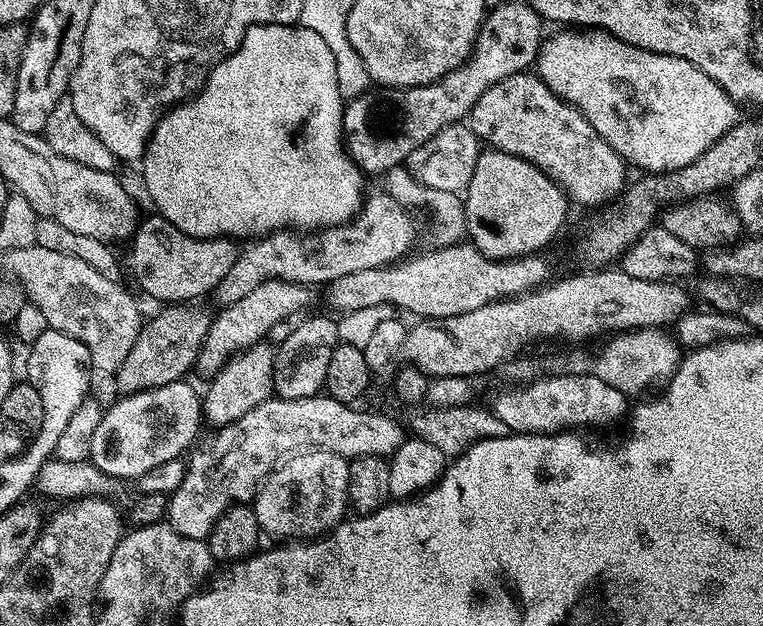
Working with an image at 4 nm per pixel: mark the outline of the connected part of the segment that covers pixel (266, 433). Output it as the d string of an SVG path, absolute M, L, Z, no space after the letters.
M321 394L310 398L273 398L199 441L190 452L182 486L168 496L166 523L186 538L207 541L217 518L233 504L248 504L269 472L285 458L309 450L338 454L349 462L363 456L391 458L404 445L406 428L392 416L359 412L359 407Z

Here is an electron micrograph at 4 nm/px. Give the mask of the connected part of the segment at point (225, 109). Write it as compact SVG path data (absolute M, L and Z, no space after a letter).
M255 24L244 31L242 42L236 52L220 60L208 74L208 81L195 97L183 104L177 104L165 111L164 117L156 124L148 145L144 148L140 172L144 175L144 188L150 199L156 203L155 211L169 220L178 230L199 240L221 238L259 238L270 232L281 230L316 230L332 228L335 224L346 224L366 199L364 192L365 173L350 158L344 147L344 105L338 90L338 70L334 66L334 54L326 41L314 34L314 30L291 24Z

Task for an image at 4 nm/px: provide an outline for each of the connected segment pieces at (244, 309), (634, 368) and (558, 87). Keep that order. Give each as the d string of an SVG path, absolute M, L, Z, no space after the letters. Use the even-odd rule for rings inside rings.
M285 280L262 282L262 286L250 290L246 298L238 298L238 302L223 305L220 313L212 316L212 325L204 339L202 350L196 359L195 371L214 374L227 360L237 352L263 341L264 336L279 320L288 320L291 316L299 317L304 307L312 300L313 289L306 284L295 284ZM300 312L300 313L299 313Z
M637 328L635 332L623 332L609 339L609 344L592 360L591 375L602 378L602 382L614 386L629 398L635 398L648 387L659 389L667 385L681 362L682 349L665 332L659 328Z
M556 30L556 33L549 40L547 37L541 43L536 55L534 71L537 76L542 78L542 82L546 82L546 86L550 86L550 90L555 96L560 96L583 114L586 122L590 122L590 126L594 126L594 130L598 130L598 134L605 142L624 159L625 165L632 167L633 164L634 167L641 168L639 171L644 174L659 174L681 168L687 164L693 164L701 154L710 150L710 146L714 146L714 142L718 142L718 138L726 135L742 119L741 105L732 100L730 94L726 94L726 90L722 90L722 86L718 86L718 82L714 82L714 78L702 74L702 70L698 70L698 66L686 62L686 58L634 48L631 44L626 44L617 36L611 36L610 33L603 30Z

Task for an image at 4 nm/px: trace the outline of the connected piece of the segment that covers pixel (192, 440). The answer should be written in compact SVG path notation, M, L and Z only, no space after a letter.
M183 379L170 382L170 386L131 392L108 404L90 441L90 463L107 476L135 482L142 474L154 470L154 466L181 459L197 443L198 424L202 422L201 393L188 383Z

